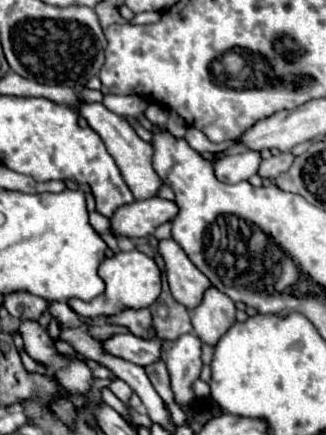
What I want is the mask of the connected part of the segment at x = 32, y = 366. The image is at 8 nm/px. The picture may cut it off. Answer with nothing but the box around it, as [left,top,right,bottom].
[19,350,47,375]

